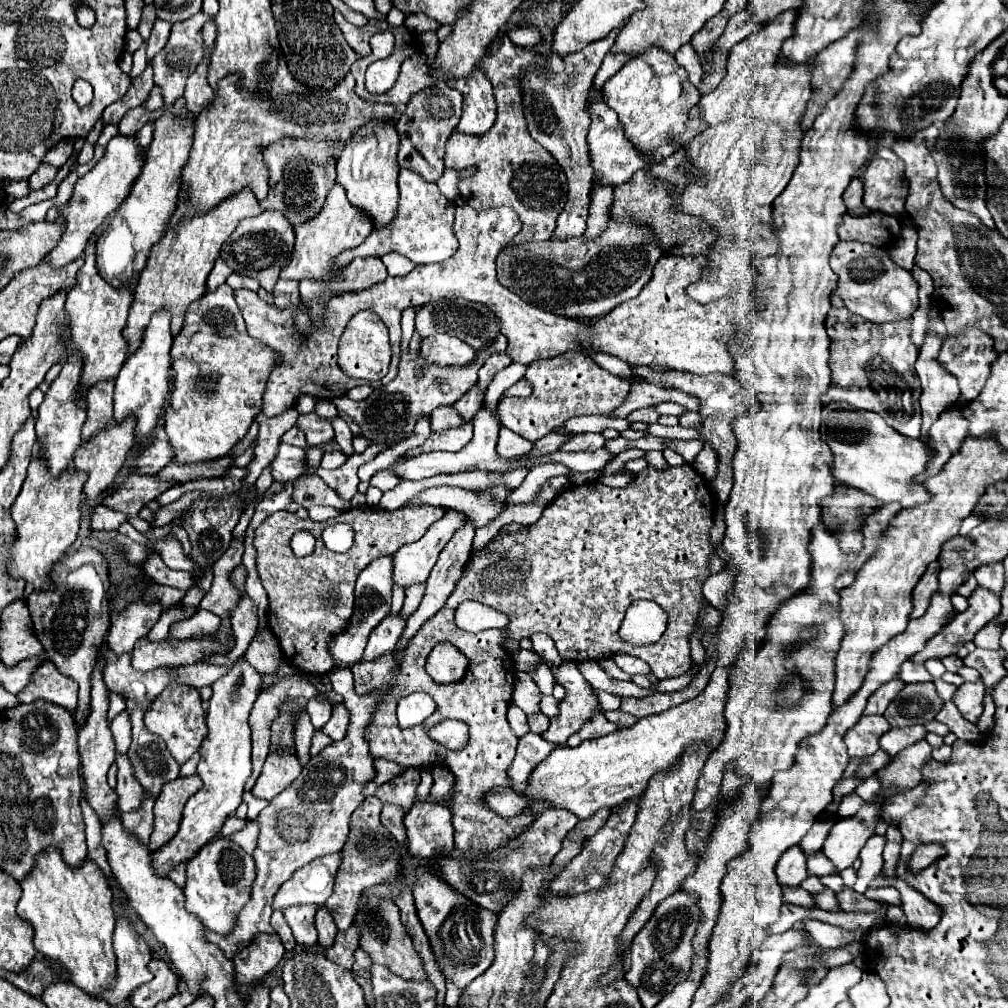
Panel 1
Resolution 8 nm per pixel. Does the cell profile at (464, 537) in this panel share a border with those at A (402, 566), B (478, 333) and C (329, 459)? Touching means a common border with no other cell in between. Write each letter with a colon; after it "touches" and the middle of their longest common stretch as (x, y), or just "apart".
A: touches (441, 551)
B: apart
C: apart

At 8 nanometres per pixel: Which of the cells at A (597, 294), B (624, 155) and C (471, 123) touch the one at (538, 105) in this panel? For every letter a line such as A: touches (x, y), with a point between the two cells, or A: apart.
A: touches (566, 238)
B: touches (586, 140)
C: apart

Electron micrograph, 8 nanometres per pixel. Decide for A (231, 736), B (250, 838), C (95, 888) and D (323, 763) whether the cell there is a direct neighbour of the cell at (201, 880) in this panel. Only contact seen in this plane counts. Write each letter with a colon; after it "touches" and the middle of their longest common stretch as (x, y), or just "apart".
A: touches (198, 850)
B: touches (243, 848)
C: apart
D: touches (243, 907)

